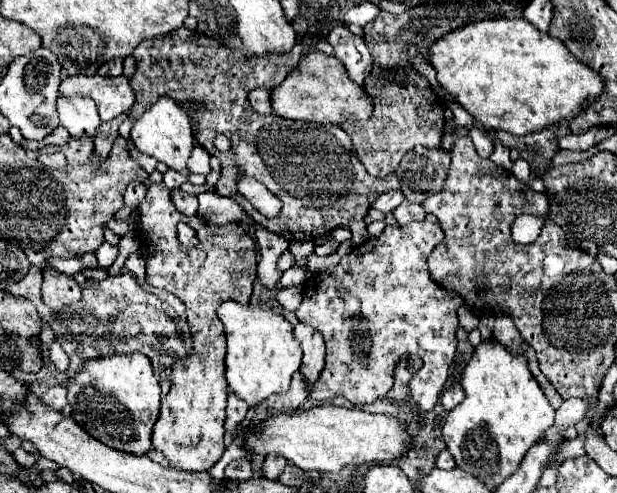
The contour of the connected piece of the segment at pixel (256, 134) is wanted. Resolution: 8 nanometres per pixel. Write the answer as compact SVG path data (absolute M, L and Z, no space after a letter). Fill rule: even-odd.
M178 28L174 32L168 32L162 38L156 40L144 40L138 44L138 48L132 52L132 56L138 62L136 74L130 78L132 90L136 94L136 104L132 106L132 116L140 118L160 96L170 96L182 106L186 100L200 100L206 108L206 112L196 116L196 138L206 148L210 154L214 154L222 162L222 176L218 184L214 186L220 196L230 196L234 198L258 224L268 228L270 232L286 238L288 242L292 240L314 240L330 234L334 228L344 226L352 232L354 244L366 242L370 236L366 232L364 216L368 214L372 202L376 200L378 194L386 192L388 188L398 188L398 178L396 174L390 174L386 178L374 178L366 172L364 164L360 162L354 144L350 136L336 124L314 124L314 122L294 122L294 120L280 120L278 116L260 116L248 106L248 90L252 88L272 89L286 74L290 68L296 66L296 58L290 54L264 54L264 56L244 56L238 50L226 48L222 42L202 36L198 32L190 32L186 28ZM216 134L226 134L232 140L232 148L228 152L214 152L214 136ZM240 174L252 176L258 182L262 182L274 196L280 198L282 202L282 212L274 218L266 218L260 214L256 208L250 206L250 202L238 194L238 178Z

